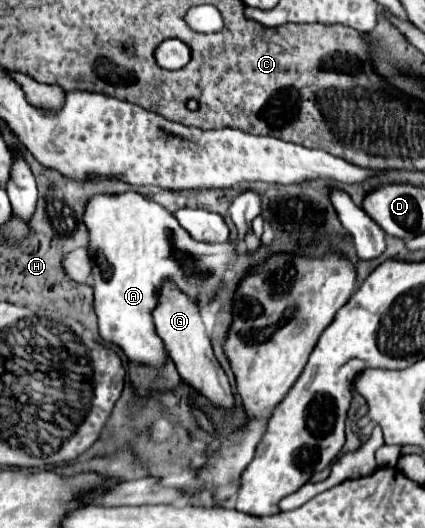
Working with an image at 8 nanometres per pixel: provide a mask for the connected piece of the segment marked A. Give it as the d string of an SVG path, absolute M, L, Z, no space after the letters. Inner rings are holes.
M127 191L121 195L95 195L85 205L83 223L87 223L89 231L89 257L91 257L91 275L93 275L93 291L95 291L95 313L99 317L99 333L103 341L119 345L131 361L147 363L151 367L161 367L167 359L165 347L155 333L153 317L149 311L155 309L157 293L163 279L171 279L181 291L191 297L199 295L199 279L205 277L213 267L225 269L229 267L231 259L237 255L237 245L243 241L245 231L261 213L261 195L257 191L241 191L229 208L229 213L235 226L238 228L239 241L237 243L223 243L223 245L209 245L199 243L189 237L189 233L177 223L177 219L163 209L159 203L147 199L145 195Z

